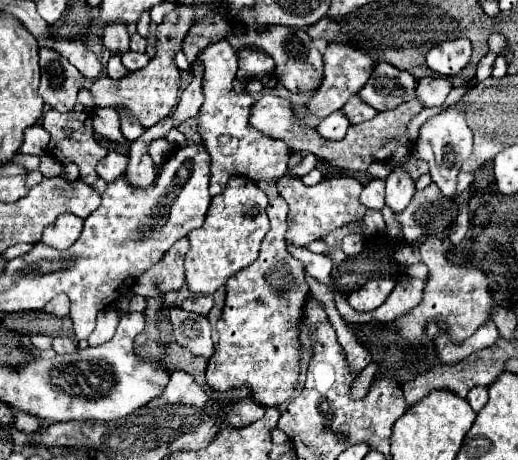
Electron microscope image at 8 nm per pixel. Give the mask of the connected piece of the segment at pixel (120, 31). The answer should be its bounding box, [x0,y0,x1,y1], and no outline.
[102,23,130,55]

